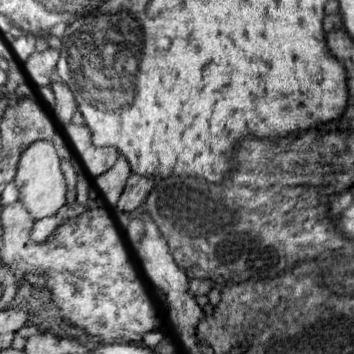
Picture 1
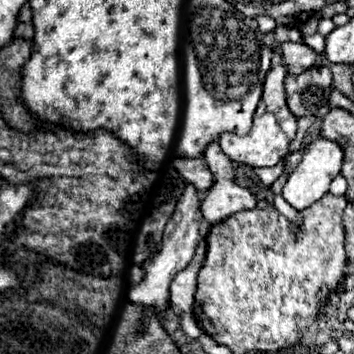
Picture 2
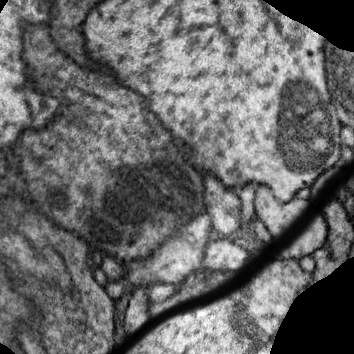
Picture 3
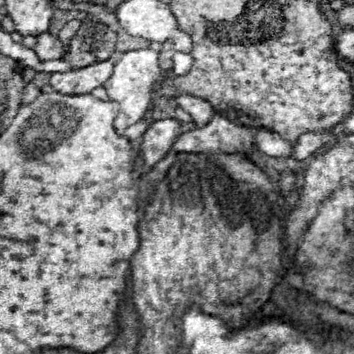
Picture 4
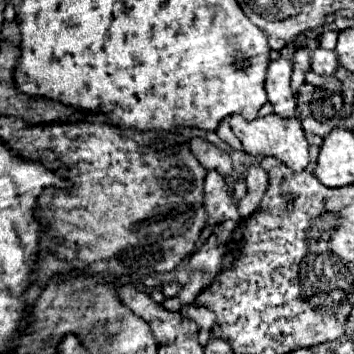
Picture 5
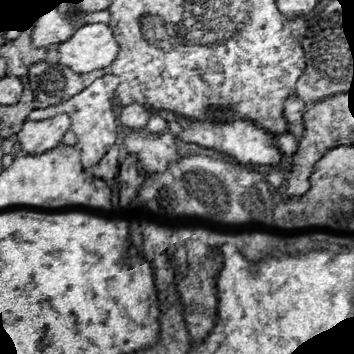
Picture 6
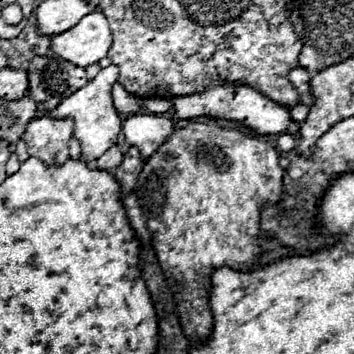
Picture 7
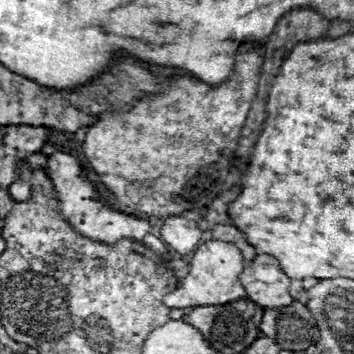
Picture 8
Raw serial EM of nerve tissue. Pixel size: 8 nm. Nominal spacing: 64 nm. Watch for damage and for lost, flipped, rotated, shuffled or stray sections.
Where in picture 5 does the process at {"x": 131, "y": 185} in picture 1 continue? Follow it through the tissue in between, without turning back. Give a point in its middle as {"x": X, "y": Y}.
{"x": 211, "y": 157}

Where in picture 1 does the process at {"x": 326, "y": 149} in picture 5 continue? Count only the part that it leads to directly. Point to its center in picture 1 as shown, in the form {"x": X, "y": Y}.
{"x": 39, "y": 175}

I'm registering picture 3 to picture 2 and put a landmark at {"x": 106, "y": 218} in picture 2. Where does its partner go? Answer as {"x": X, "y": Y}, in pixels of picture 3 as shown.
{"x": 93, "y": 167}

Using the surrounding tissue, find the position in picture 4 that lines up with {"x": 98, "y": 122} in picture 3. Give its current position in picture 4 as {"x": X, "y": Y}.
{"x": 181, "y": 281}

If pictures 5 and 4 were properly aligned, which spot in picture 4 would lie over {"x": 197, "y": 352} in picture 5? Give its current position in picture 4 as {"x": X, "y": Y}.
{"x": 349, "y": 138}

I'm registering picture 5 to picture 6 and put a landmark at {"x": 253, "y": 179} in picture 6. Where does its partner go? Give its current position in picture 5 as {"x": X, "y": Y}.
{"x": 167, "y": 265}

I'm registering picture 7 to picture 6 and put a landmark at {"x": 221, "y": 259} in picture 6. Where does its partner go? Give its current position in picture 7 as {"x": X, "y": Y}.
{"x": 219, "y": 280}

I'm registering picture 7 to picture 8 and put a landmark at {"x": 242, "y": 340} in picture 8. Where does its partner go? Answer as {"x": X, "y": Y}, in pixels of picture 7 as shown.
{"x": 34, "y": 80}

